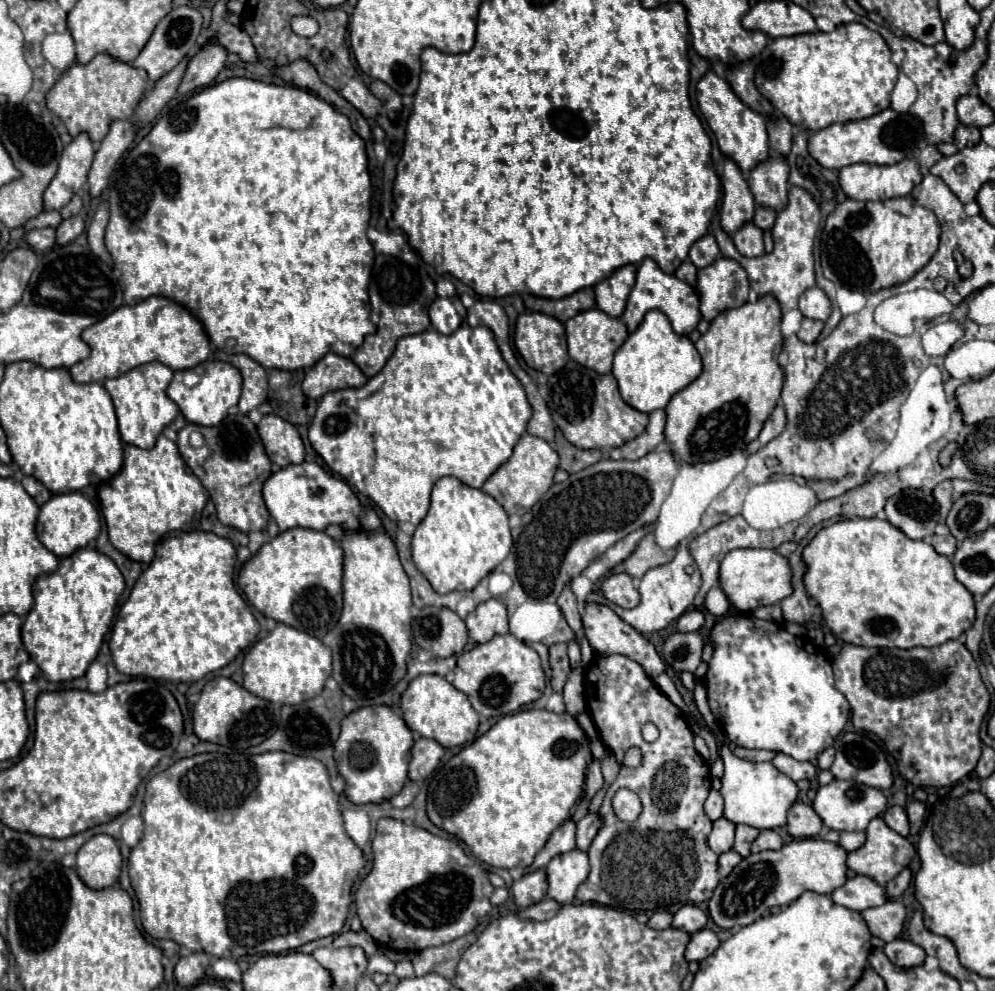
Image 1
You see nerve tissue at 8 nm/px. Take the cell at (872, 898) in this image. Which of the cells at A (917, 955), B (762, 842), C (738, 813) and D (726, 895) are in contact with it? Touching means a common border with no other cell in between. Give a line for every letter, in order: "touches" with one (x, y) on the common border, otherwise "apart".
A: apart
B: apart
C: apart
D: touches (839, 887)

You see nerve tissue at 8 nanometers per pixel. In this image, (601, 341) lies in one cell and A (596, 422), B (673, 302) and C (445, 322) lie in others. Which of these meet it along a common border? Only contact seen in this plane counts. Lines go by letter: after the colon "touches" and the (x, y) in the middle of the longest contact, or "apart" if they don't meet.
A: touches (589, 367)
B: touches (625, 325)
C: apart

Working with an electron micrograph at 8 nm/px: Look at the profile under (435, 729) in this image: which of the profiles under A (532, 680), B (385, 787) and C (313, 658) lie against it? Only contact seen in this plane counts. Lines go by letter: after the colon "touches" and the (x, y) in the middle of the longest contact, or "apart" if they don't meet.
A: touches (466, 696)
B: touches (406, 723)
C: apart

